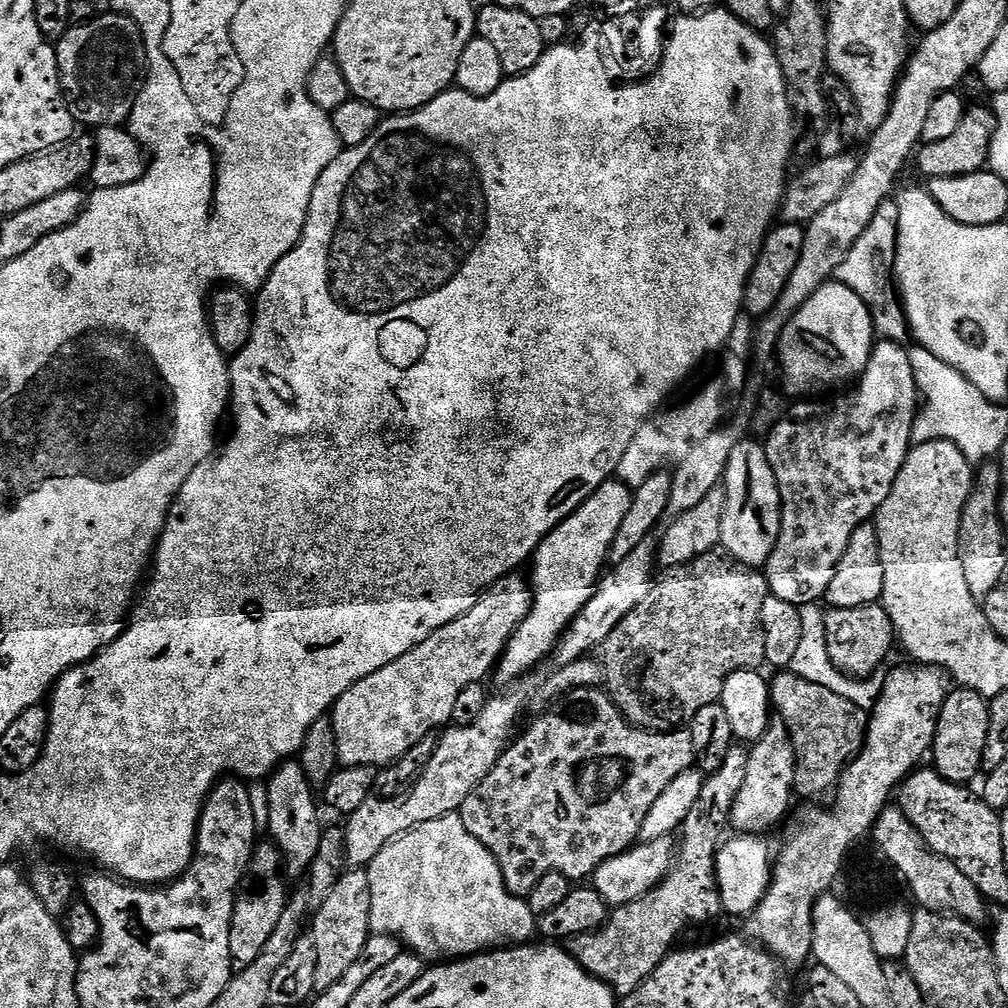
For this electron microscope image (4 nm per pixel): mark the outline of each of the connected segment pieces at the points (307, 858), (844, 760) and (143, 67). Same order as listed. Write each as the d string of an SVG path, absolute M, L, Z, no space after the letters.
M285 762L272 773L267 781L270 794L270 826L268 832L277 848L280 849L283 867L287 875L303 877L312 867L319 852L322 823L316 813L314 789L308 783L306 774L299 762Z
M782 670L771 677L769 692L773 709L786 722L795 746L795 795L816 798L833 791L845 768L864 747L870 719L867 709L854 705L848 698L839 697L826 686L807 682L791 670Z
M108 15L76 24L54 44L64 101L77 125L89 124L92 130L123 125L148 79L148 51L139 26L126 15Z

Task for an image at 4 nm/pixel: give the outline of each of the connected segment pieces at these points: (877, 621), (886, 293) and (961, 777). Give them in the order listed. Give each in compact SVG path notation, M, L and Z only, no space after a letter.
M877 602L874 604L863 604L862 606L854 606L853 608L834 608L829 607L827 611L824 612L824 629L826 630L826 650L830 654L830 662L834 662L834 666L838 670L842 670L844 675L853 678L872 678L877 675L876 671L884 664L884 659L892 652L892 644L897 643L898 637L896 635L896 627L890 622L890 614L886 614L883 603Z
M889 198L882 206L878 206L878 214L866 226L862 238L854 242L850 254L838 266L835 279L845 284L866 306L872 315L872 331L880 340L904 342L909 339L910 329L904 316L904 305L900 303L897 289L894 287L894 269L896 267L896 235L898 234L898 218L900 211L895 199Z
M953 689L940 711L933 744L932 759L935 770L946 780L955 784L971 783L983 769L985 746L989 736L991 707L989 701L976 691Z

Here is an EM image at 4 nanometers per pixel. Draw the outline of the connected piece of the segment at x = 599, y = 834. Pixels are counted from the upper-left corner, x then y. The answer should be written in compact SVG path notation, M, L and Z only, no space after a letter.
M603 687L575 688L573 692L568 693L566 702L557 703L555 707L545 712L548 713L545 714L544 720L538 721L533 728L528 729L521 736L519 733L509 743L504 753L500 755L500 760L490 770L488 777L473 790L470 798L466 798L466 802L462 802L458 813L462 818L462 826L466 826L466 830L470 830L470 834L474 834L474 838L478 838L478 842L482 842L482 846L486 846L486 850L490 850L490 854L494 854L494 858L500 863L508 893L521 898L528 897L534 886L538 886L538 882L551 872L562 874L567 880L580 882L583 881L580 880L583 876L591 877L596 868L610 858L628 851L640 840L640 831L646 822L646 814L650 814L650 806L654 806L654 802L662 798L662 792L670 786L670 782L674 782L679 775L689 771L696 764L696 751L691 731L646 732L642 728L633 728L624 719L624 715L616 709L616 705Z

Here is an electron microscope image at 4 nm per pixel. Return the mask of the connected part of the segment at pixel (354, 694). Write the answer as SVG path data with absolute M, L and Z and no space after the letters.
M520 574L504 576L489 584L458 618L434 630L430 638L350 686L336 700L330 713L334 734L338 734L341 765L377 769L395 765L435 728L443 729L451 721L458 694L471 683L487 681L487 676L489 679L508 639L515 634L530 607L529 581L525 577L523 580Z

